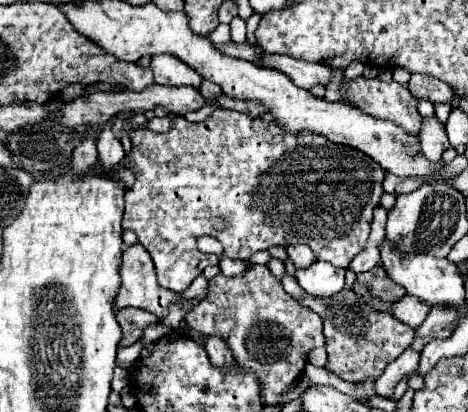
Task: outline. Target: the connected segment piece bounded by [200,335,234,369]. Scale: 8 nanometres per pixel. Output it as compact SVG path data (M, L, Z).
M200 335L200 337L204 337L204 341L206 341L204 347L208 351L208 357L210 357L212 365L216 365L220 369L230 369L230 365L232 365L234 359L232 359L230 347L224 345L224 339L210 337L210 335Z

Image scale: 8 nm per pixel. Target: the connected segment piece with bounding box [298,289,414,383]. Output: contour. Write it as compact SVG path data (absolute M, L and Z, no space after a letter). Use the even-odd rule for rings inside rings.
M344 289L332 297L300 297L298 299L304 307L312 309L324 321L324 337L326 337L326 351L328 361L326 369L346 377L346 381L360 383L366 377L378 379L386 365L394 361L400 353L404 353L414 339L414 329L400 323L388 311L372 311L368 303L354 305L354 291ZM352 303L352 305L350 305Z

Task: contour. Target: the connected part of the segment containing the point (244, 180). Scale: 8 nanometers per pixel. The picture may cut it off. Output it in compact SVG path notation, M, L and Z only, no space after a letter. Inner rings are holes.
M214 109L214 113L202 121L202 123L190 123L186 121L184 117L176 117L174 119L174 127L166 133L166 135L158 135L150 129L138 129L138 131L132 131L130 133L130 139L134 143L134 149L130 155L126 155L126 159L122 161L122 165L118 165L116 169L130 169L136 177L134 185L132 187L126 187L126 209L124 209L124 219L122 219L122 229L130 229L136 233L138 237L138 243L144 245L148 249L148 253L152 255L152 261L156 265L156 273L158 273L158 283L174 293L182 293L190 287L190 283L202 275L204 267L208 265L218 265L218 257L216 255L208 255L208 253L202 253L198 251L196 247L196 239L200 235L212 235L216 237L222 247L224 247L224 255L230 257L230 259L240 259L240 261L246 261L252 253L256 251L264 251L268 249L270 245L290 245L290 243L304 243L308 245L316 259L322 259L322 261L328 261L336 267L342 267L346 269L350 265L350 261L366 247L366 241L368 241L368 235L370 235L370 225L372 225L372 211L374 207L378 207L380 203L380 197L382 197L382 181L384 181L384 175L386 171L374 163L370 157L366 157L364 153L356 151L356 149L350 149L350 147L324 147L324 137L308 137L306 131L302 133L286 133L286 131L280 131L278 129L278 135L276 131L272 133L268 129L268 125L262 121L262 117L250 117L246 113L238 113L238 111L228 111L228 109ZM214 217L222 217L226 221L230 221L230 227L224 229L224 231L214 231L212 227L212 219Z

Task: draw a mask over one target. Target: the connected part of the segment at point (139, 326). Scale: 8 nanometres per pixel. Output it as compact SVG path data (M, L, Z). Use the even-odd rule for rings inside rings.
M120 309L120 311L116 311L116 319L118 319L118 323L122 327L122 333L124 333L124 337L120 341L120 347L134 345L142 337L142 333L148 325L158 323L156 315L152 315L148 311L142 311L142 309Z

